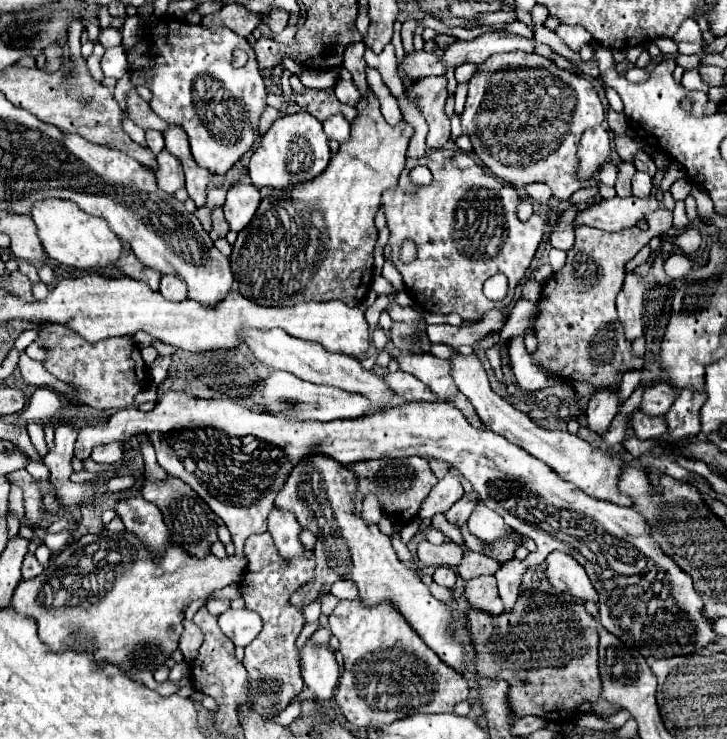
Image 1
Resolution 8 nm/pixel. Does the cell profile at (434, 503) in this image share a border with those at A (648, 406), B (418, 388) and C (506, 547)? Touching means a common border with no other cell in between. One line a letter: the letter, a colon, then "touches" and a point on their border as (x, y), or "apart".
A: apart
B: apart
C: apart

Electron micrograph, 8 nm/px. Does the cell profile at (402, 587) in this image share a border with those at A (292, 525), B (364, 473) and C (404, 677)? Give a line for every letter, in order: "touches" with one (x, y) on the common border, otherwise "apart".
A: touches (292, 513)
B: touches (356, 482)
C: touches (413, 630)

